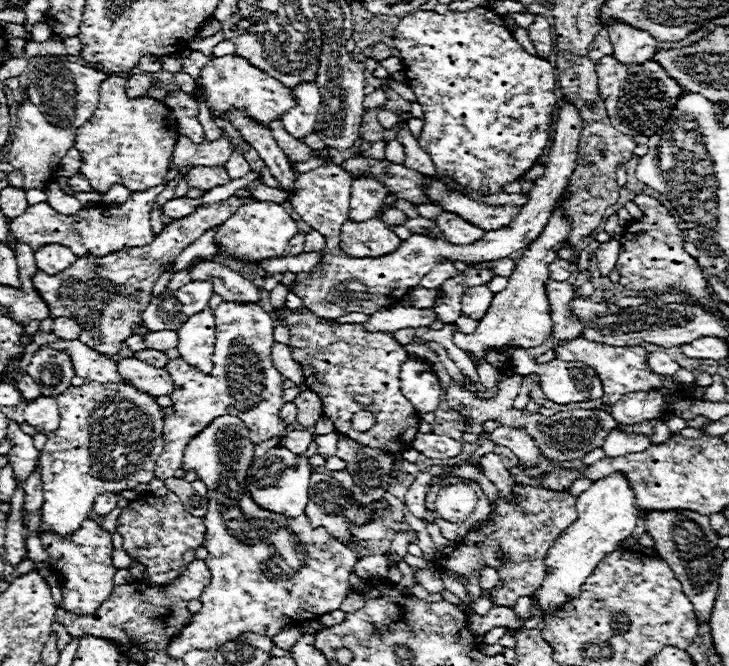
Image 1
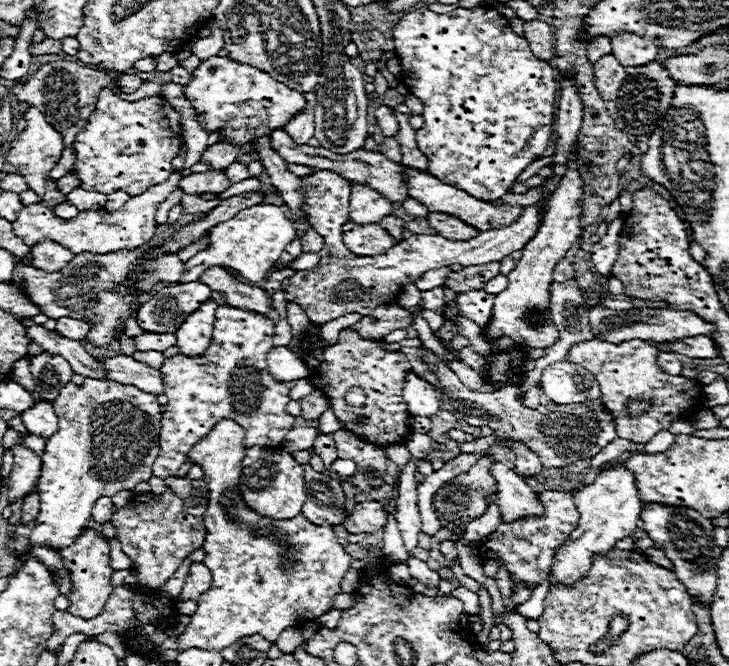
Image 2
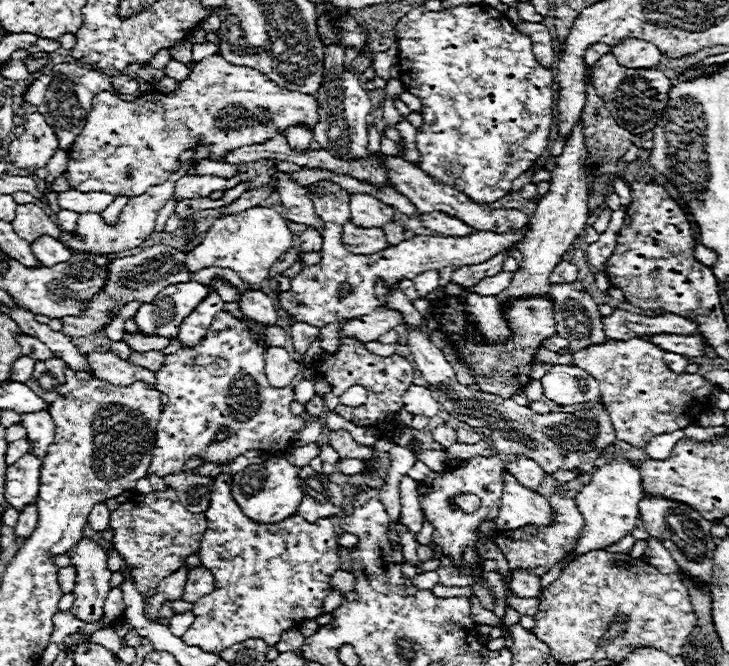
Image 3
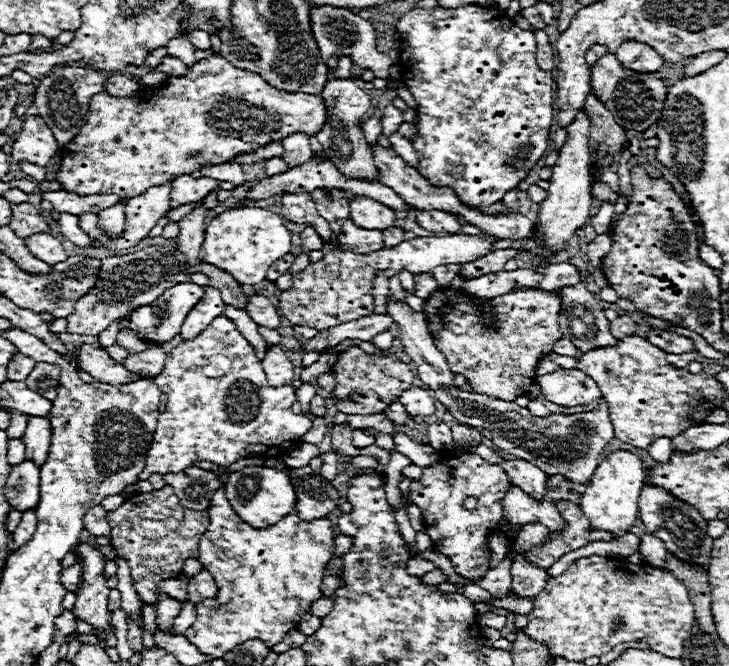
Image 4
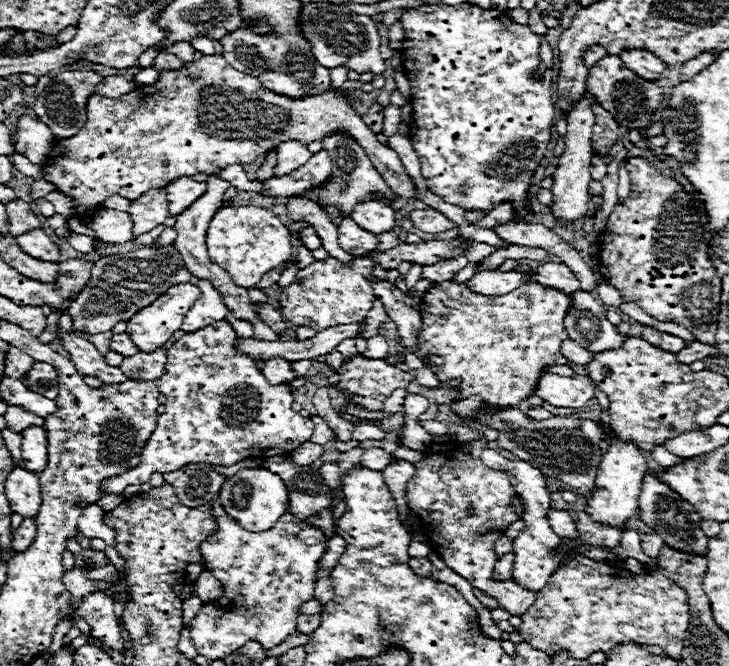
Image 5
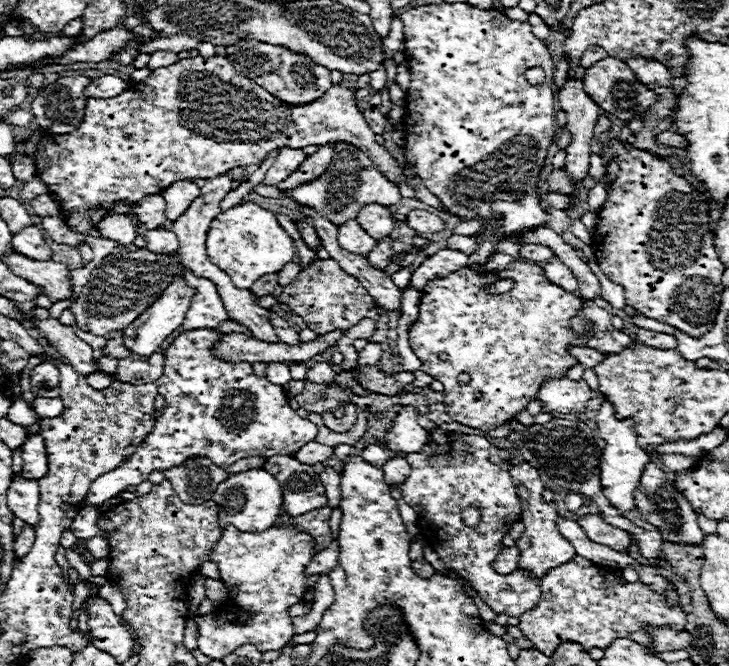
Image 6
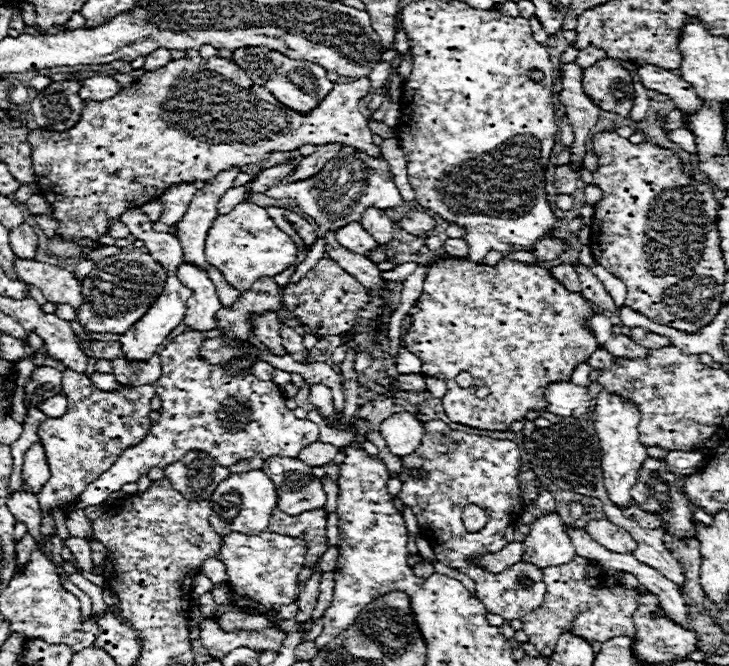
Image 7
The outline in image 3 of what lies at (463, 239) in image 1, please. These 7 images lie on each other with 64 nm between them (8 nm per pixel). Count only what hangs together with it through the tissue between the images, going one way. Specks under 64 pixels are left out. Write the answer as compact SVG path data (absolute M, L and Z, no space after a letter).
M444 212L420 214L420 220L426 228L430 228L430 230L442 234L442 236L470 236L472 232L476 232L474 228L470 228L462 220L458 220L454 216L448 216Z

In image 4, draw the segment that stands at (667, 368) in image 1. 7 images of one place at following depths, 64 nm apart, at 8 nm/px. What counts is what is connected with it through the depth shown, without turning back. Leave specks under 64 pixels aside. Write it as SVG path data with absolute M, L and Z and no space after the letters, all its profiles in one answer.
M688 352L688 354L682 354L682 356L672 356L672 354L668 354L666 360L668 360L672 366L676 366L676 368L686 368L692 360L696 360L696 356L698 356L698 352Z

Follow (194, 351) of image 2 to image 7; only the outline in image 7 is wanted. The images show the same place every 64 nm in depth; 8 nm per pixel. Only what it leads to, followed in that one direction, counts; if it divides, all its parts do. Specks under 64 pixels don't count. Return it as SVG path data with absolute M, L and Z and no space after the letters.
M180 264L176 276L186 288L192 288L192 296L188 300L188 312L184 316L184 324L190 330L212 330L218 326L216 312L222 308L222 302L216 294L216 288L200 268L192 264Z

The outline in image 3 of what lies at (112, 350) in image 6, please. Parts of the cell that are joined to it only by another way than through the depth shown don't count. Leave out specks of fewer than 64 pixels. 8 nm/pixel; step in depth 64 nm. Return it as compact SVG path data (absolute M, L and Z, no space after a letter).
M124 334L124 342L134 352L148 352L148 350L164 350L172 342L172 338L146 336L146 334Z

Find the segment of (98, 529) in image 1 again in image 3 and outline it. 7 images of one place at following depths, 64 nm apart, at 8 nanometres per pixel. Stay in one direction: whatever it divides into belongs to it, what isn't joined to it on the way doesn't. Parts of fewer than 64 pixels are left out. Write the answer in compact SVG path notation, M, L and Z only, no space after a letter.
M82 538L76 546L70 548L68 558L70 558L70 566L76 568L76 586L72 590L74 604L72 604L70 612L76 618L84 620L84 622L100 620L100 616L104 614L104 600L106 600L108 592L112 590L112 586L110 586L112 572L108 570L108 554L106 554L106 550L98 542L94 542L92 538Z

